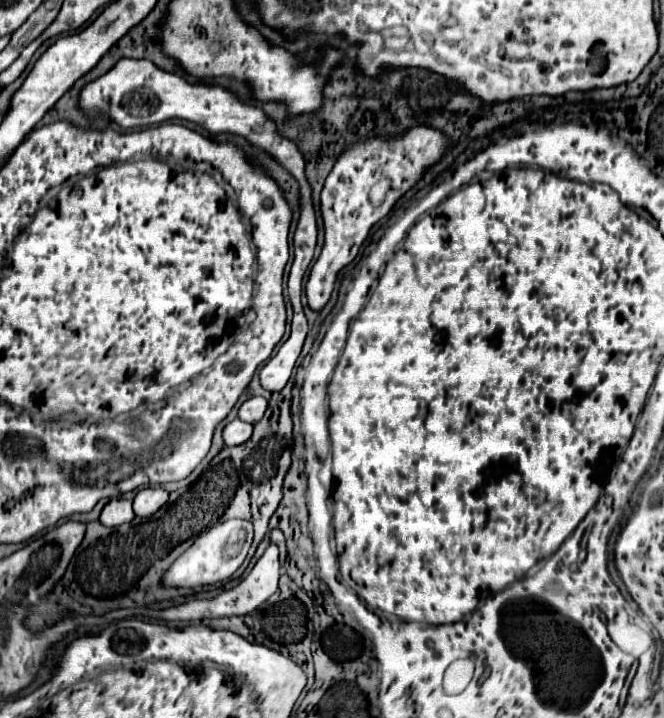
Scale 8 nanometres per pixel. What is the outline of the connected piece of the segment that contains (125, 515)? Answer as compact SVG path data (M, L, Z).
M111 499L103 507L99 521L103 525L107 525L107 527L117 527L117 525L129 523L133 517L135 517L135 513L131 509L131 501L127 501L127 499Z

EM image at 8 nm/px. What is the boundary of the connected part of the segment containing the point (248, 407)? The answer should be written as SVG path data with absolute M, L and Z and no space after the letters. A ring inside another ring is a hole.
M249 397L247 401L243 401L243 405L239 407L239 419L247 421L247 423L257 423L263 413L267 409L267 399L265 397Z

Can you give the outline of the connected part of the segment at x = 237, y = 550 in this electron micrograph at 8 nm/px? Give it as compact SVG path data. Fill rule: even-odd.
M231 519L221 525L215 525L211 531L197 537L195 543L191 543L189 549L171 563L171 567L161 575L161 585L163 587L201 587L201 585L213 585L213 583L225 581L245 561L251 541L253 541L253 525L249 521Z

